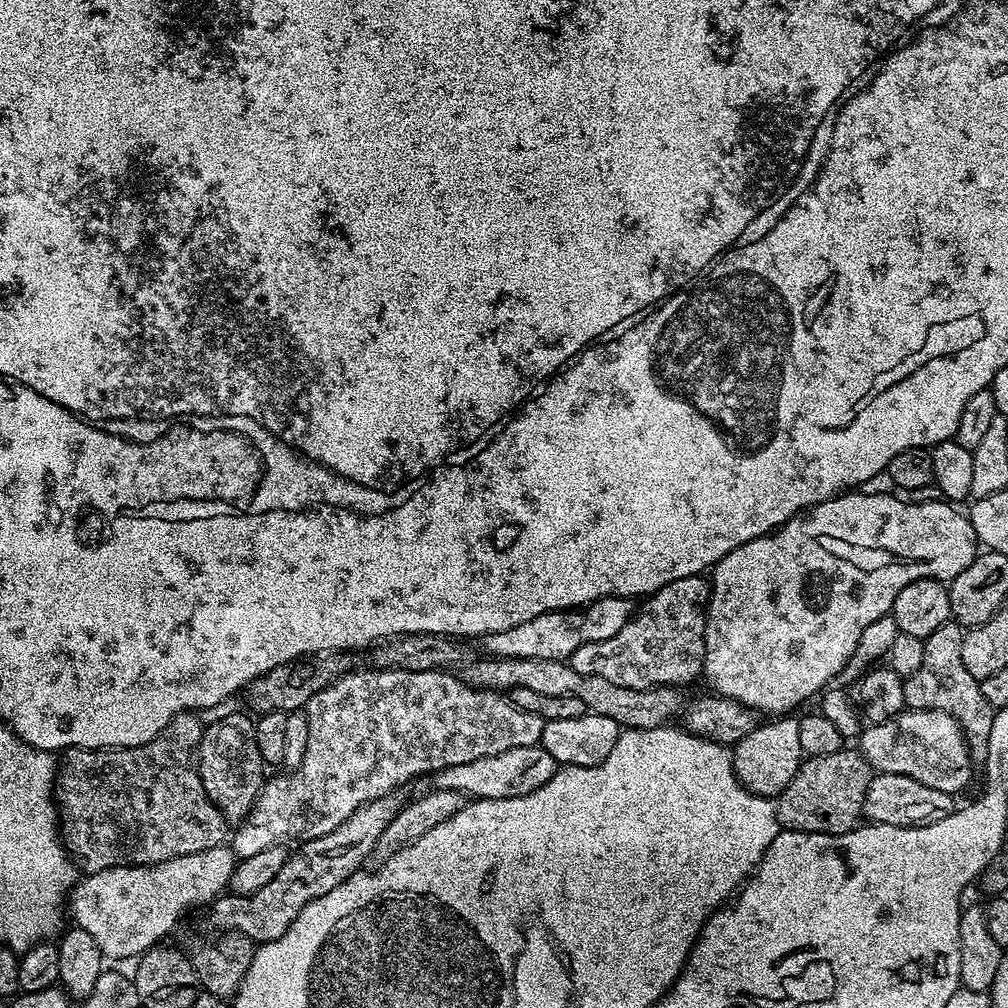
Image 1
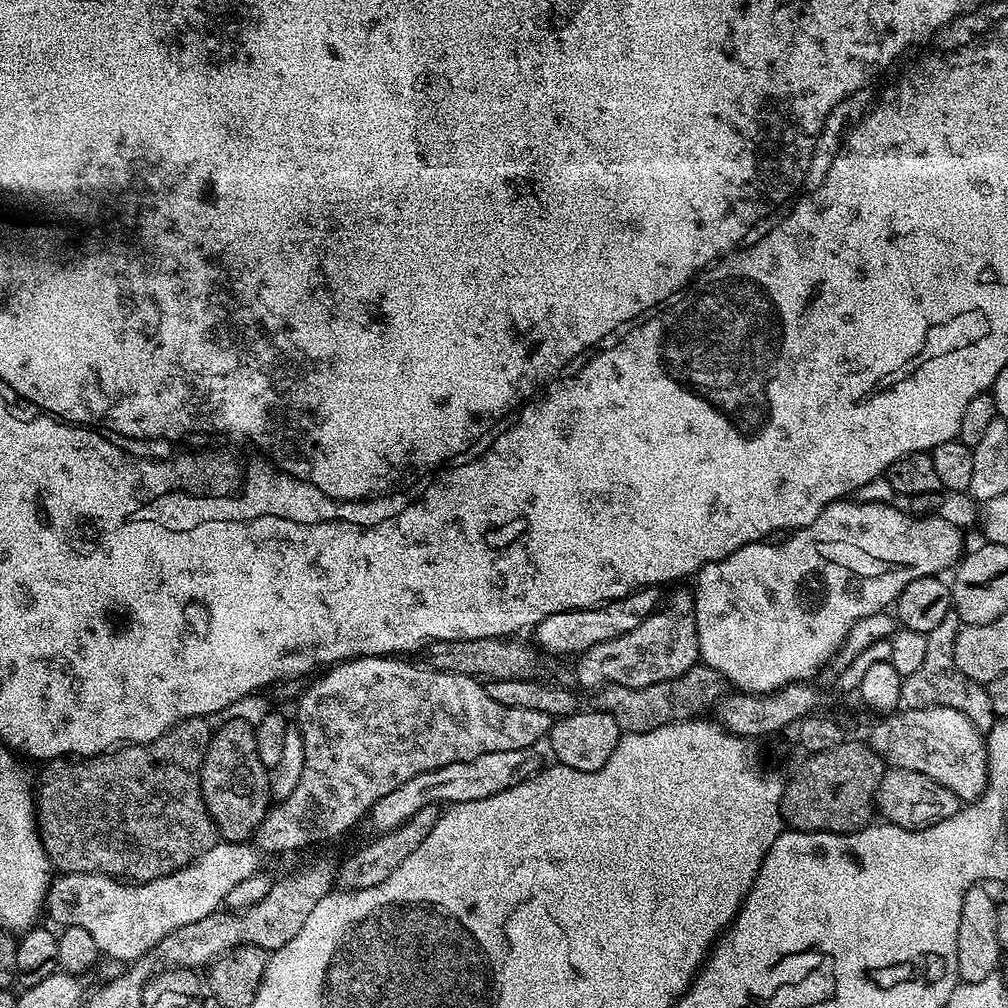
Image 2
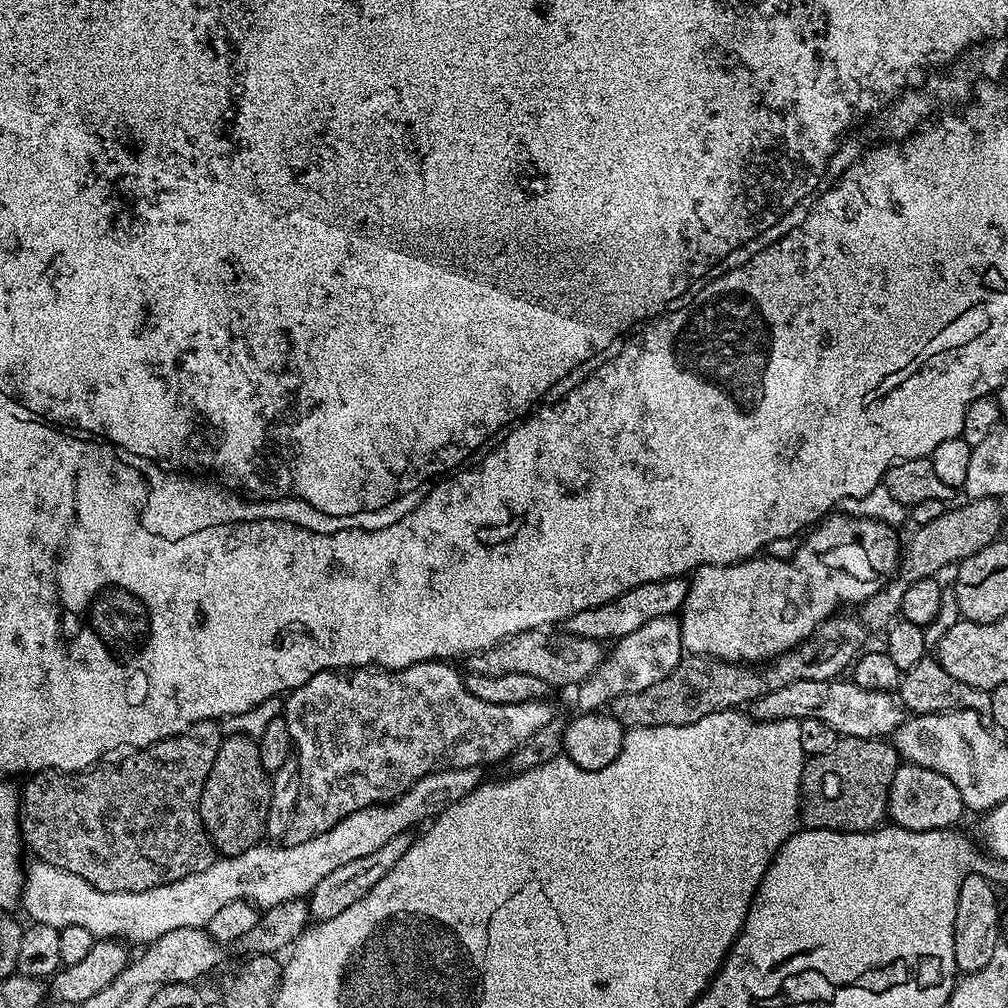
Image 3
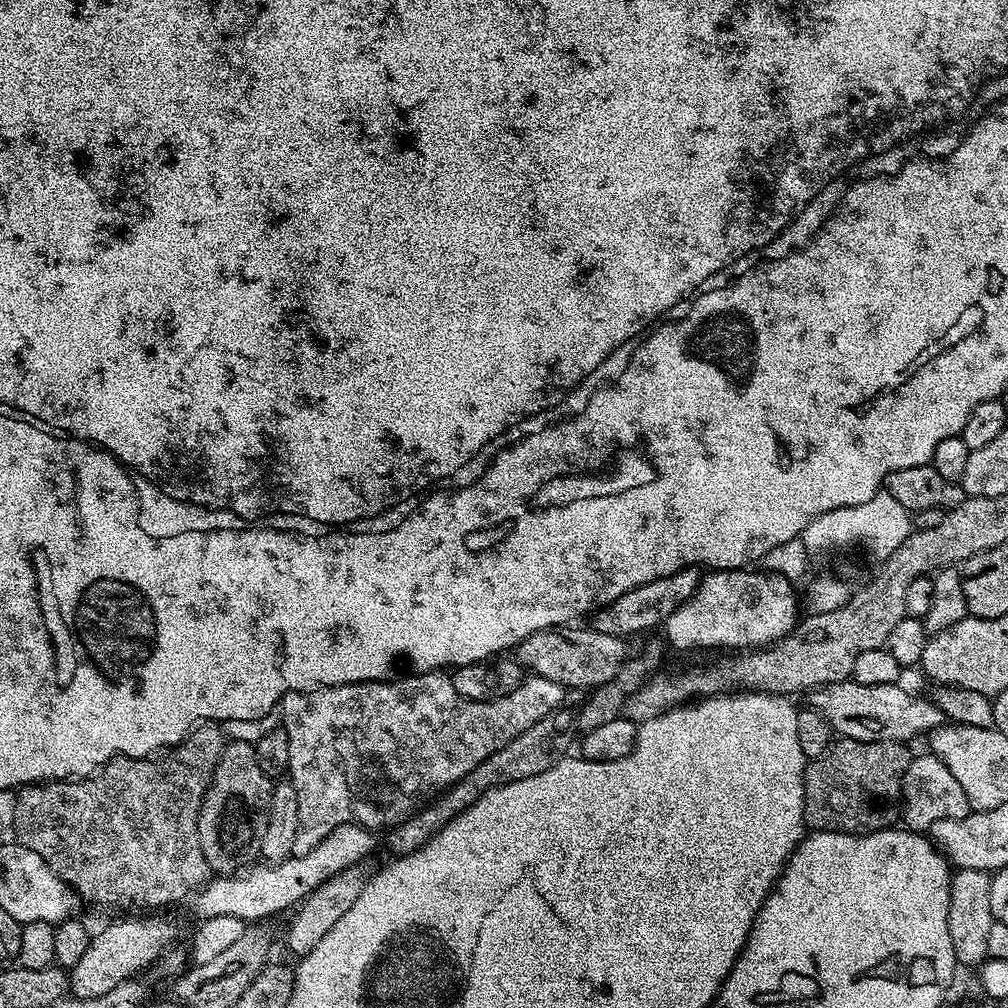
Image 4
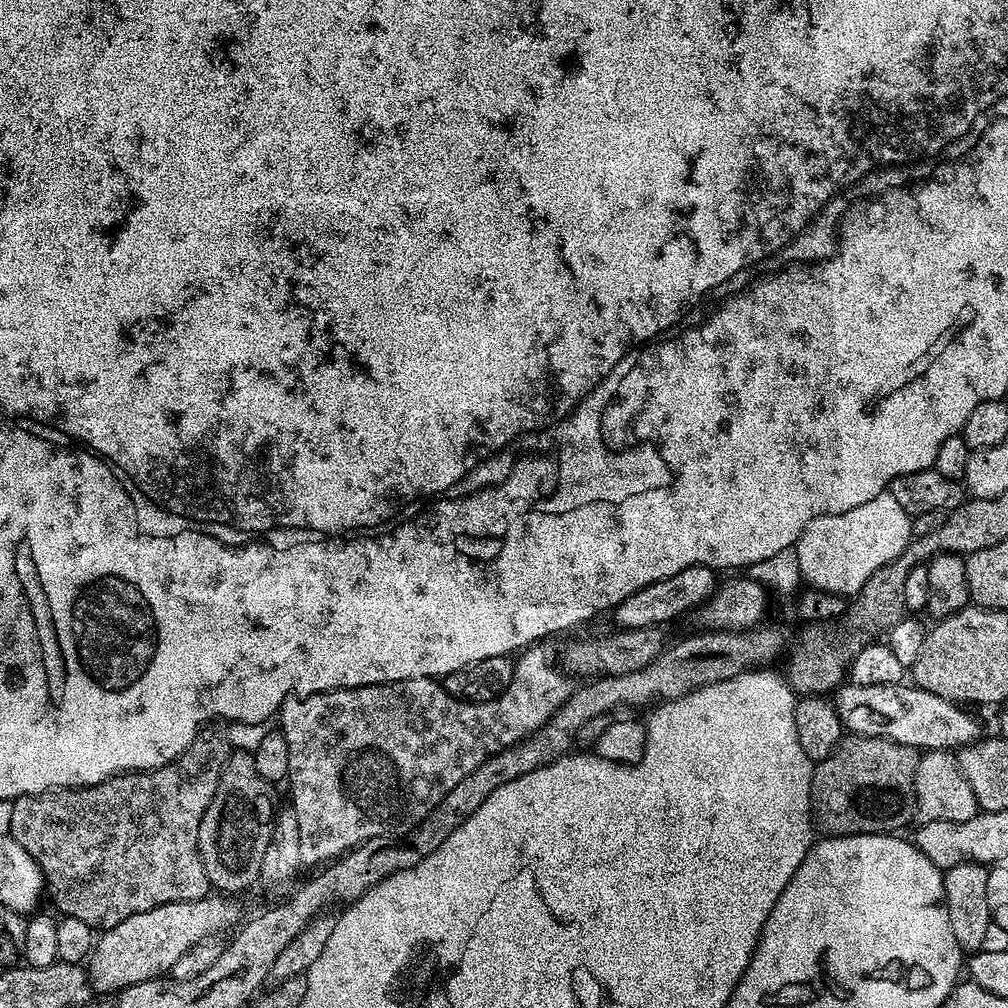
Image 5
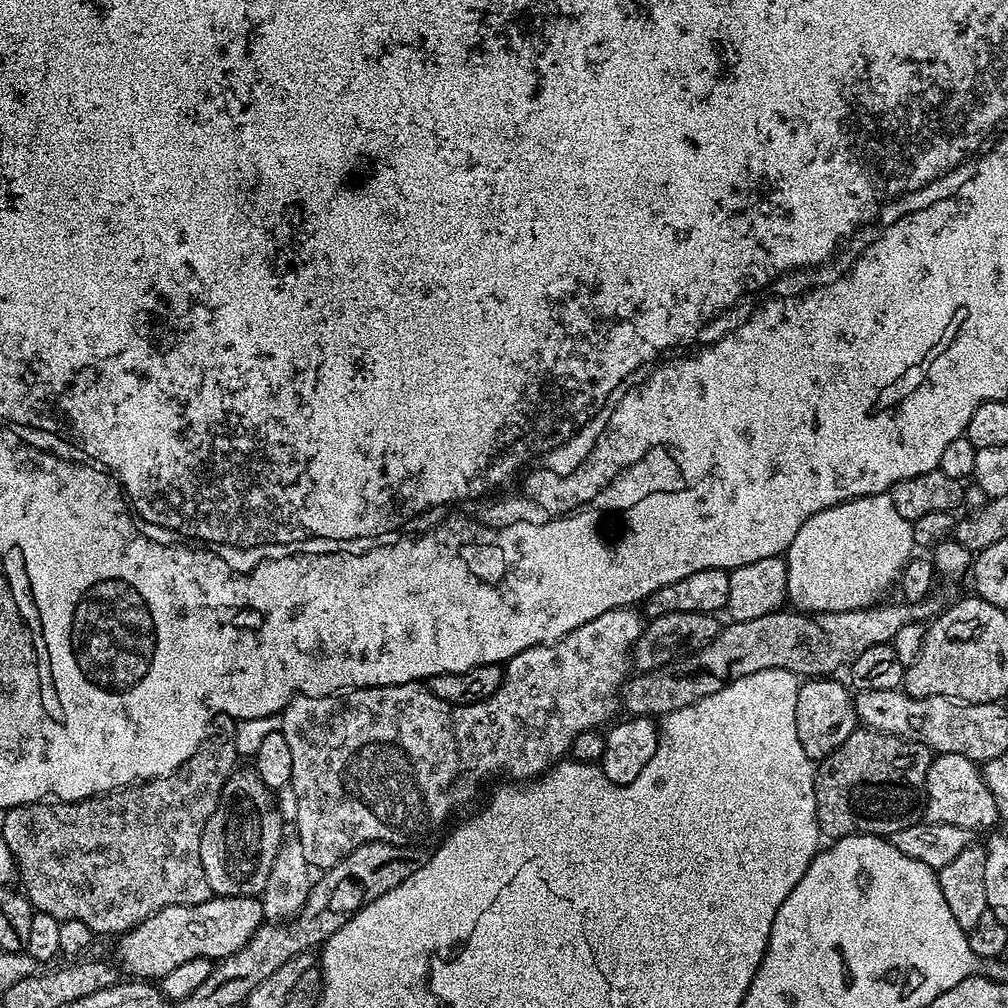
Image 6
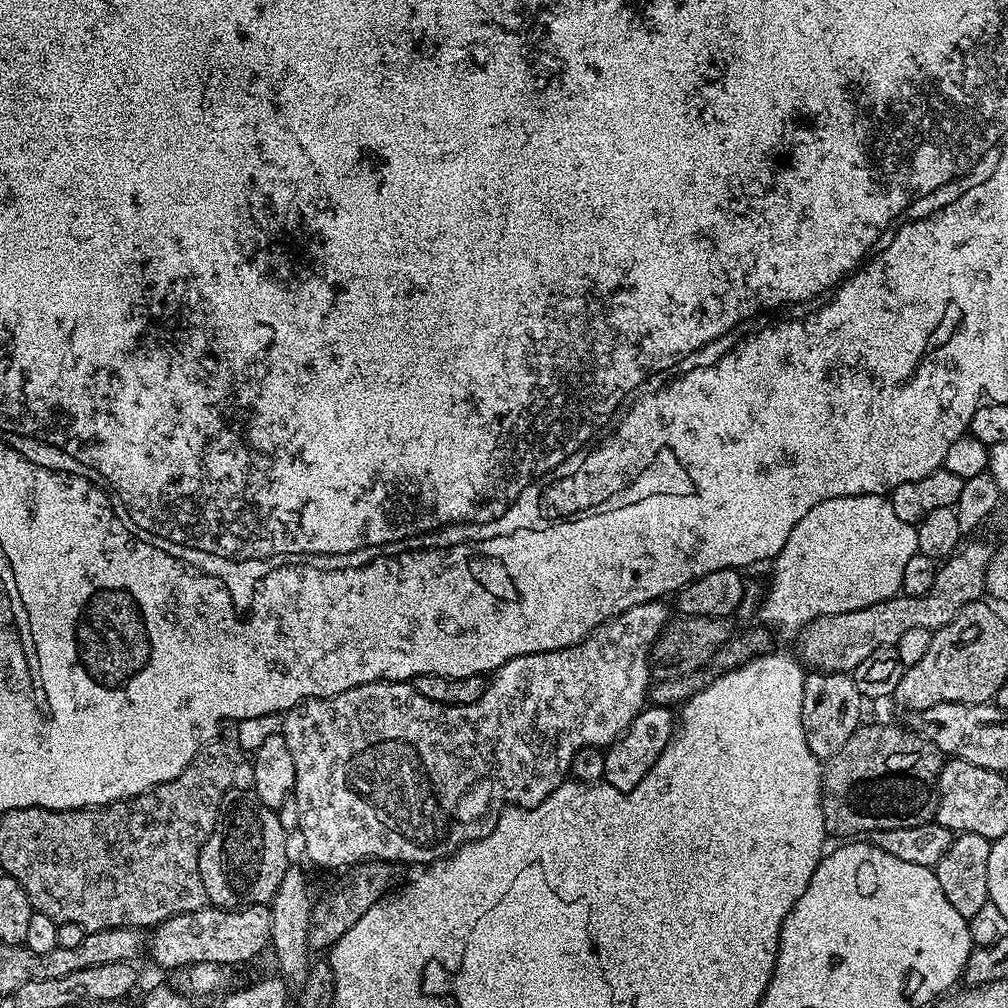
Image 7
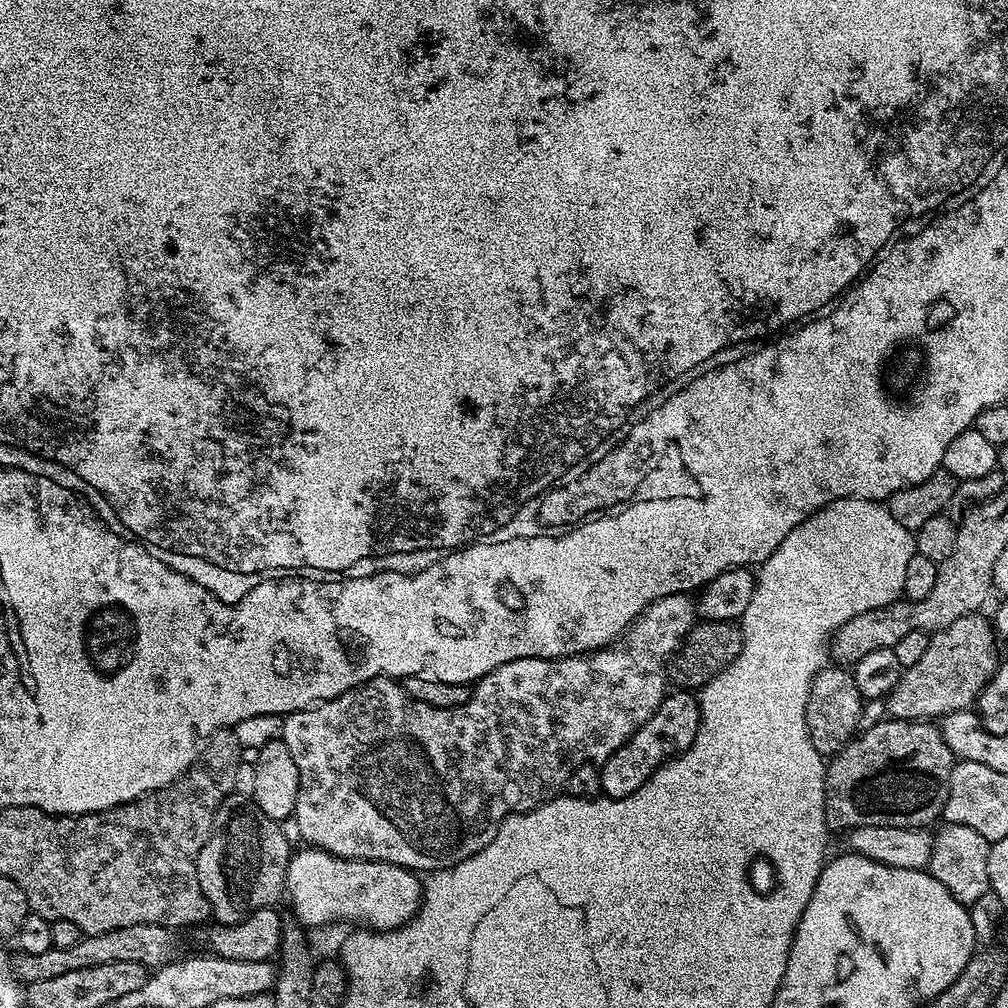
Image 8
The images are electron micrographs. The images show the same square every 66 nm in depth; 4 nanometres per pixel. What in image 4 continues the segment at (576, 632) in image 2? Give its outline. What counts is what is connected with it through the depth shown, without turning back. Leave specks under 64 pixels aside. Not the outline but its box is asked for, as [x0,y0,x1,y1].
[591,567,701,638]

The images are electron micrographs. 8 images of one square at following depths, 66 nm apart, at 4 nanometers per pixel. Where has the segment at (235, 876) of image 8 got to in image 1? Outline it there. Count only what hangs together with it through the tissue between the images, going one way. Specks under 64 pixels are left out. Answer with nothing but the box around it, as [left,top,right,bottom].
[199,712,266,826]

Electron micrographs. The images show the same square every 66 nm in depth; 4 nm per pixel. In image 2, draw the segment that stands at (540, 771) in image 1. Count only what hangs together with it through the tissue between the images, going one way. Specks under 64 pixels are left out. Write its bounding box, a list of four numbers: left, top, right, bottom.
[366,748,542,834]

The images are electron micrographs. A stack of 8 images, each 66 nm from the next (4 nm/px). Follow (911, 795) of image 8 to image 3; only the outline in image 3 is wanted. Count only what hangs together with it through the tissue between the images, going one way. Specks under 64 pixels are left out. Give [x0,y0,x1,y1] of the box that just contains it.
[800,736,902,832]

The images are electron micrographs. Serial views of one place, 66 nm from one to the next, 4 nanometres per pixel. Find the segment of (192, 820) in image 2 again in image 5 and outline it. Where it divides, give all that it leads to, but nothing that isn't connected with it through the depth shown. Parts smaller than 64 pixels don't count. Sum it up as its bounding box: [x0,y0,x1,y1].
[7,732,230,930]

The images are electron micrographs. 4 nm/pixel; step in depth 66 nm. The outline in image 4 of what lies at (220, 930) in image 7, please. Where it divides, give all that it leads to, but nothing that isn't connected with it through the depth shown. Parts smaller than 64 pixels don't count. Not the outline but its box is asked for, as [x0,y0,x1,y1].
[70,920,176,1000]

